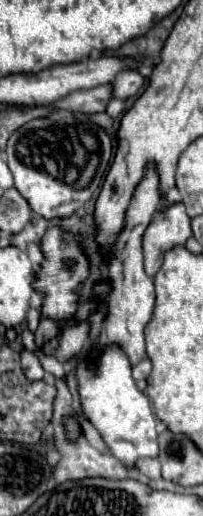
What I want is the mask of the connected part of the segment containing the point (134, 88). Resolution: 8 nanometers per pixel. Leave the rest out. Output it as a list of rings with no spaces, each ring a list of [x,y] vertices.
[[[127,70],[127,72],[119,72],[113,84],[115,84],[115,98],[127,100],[141,90],[141,86],[145,84],[145,78],[137,70]]]

